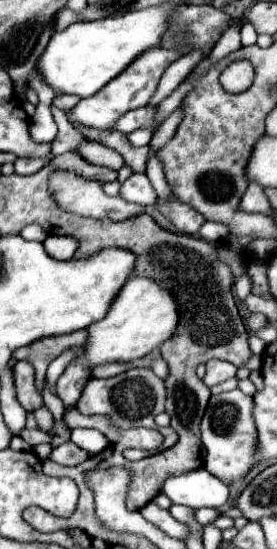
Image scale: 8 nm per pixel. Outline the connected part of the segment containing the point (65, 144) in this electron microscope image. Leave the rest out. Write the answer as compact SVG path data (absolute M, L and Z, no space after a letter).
M51 105L52 114L54 120L58 126L58 133L53 140L53 154L59 156L67 152L67 150L75 150L81 142L85 142L85 136L81 136L67 120L65 112L60 112L60 110L55 106Z

